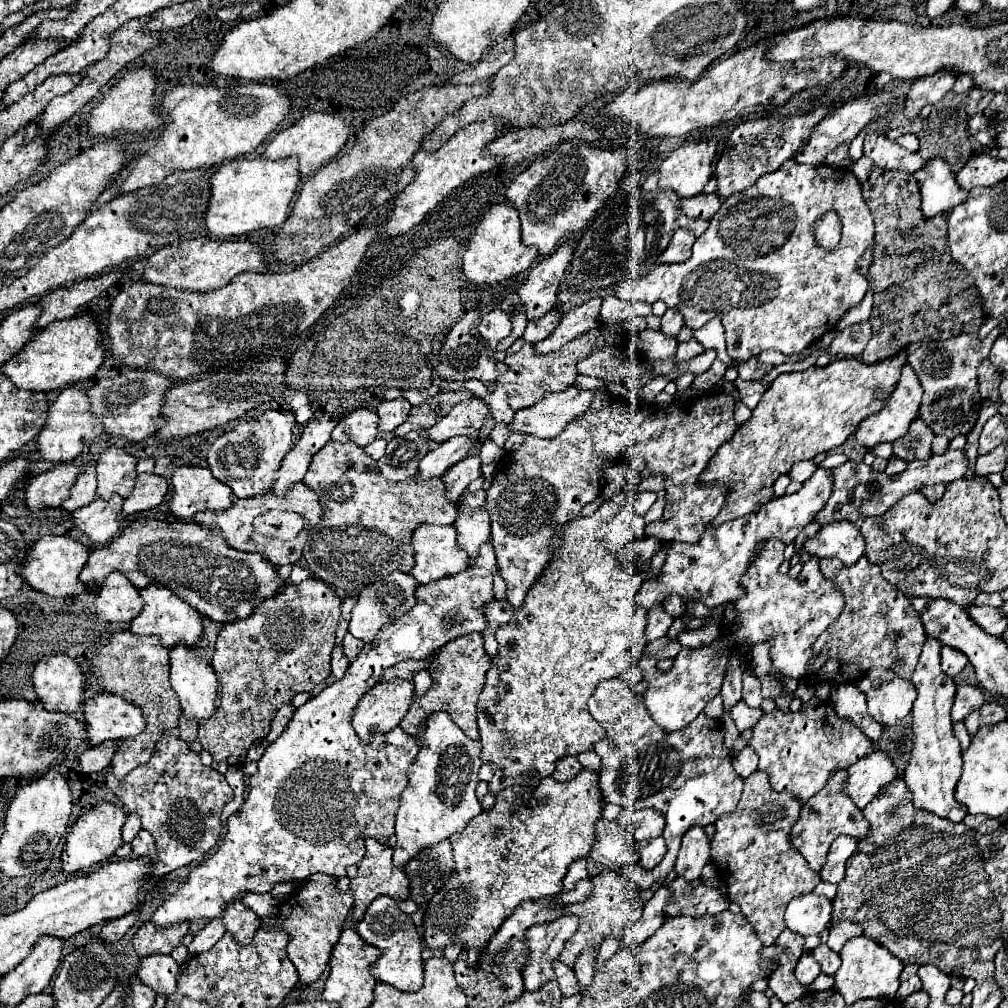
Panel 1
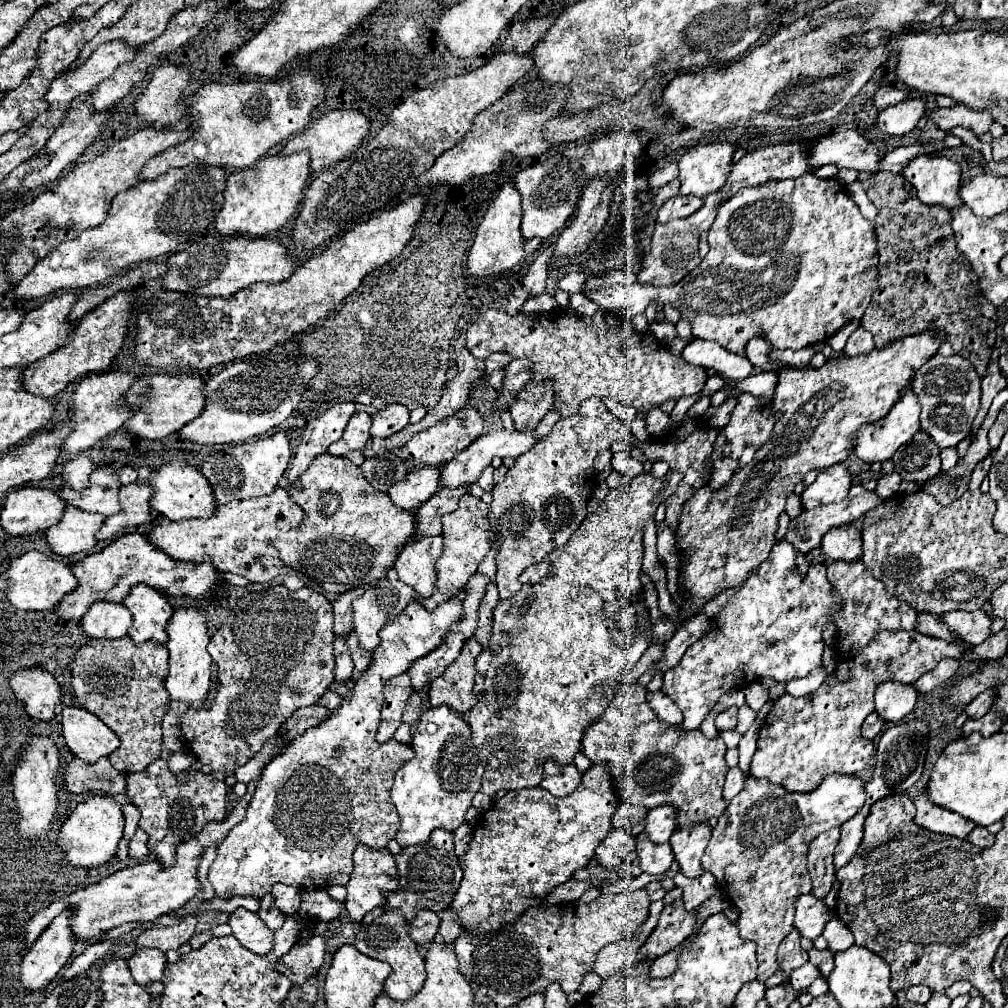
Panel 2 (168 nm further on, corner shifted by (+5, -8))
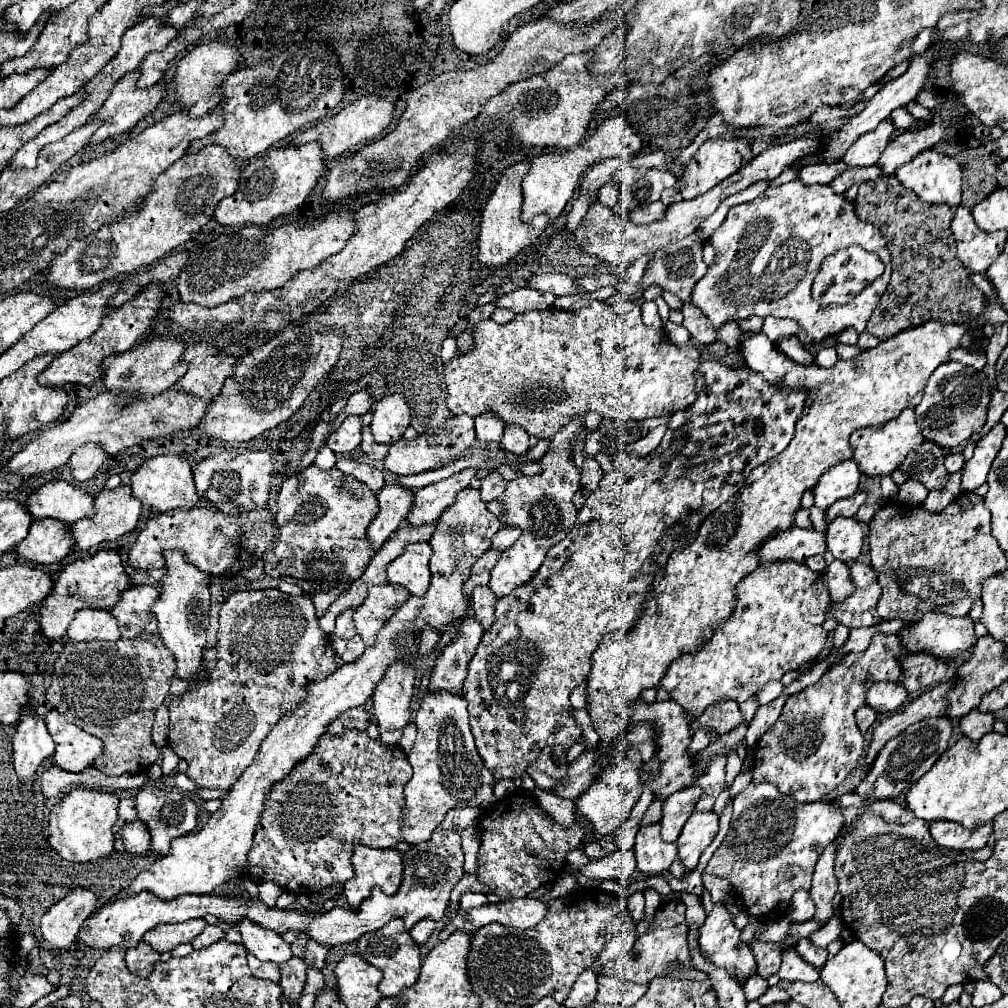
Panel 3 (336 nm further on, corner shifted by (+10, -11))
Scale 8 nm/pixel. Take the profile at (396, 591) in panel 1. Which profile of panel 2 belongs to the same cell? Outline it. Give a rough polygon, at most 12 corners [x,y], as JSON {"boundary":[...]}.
{"boundary":[[384,577],[354,601],[360,647],[380,645],[380,629],[404,611],[416,591]]}

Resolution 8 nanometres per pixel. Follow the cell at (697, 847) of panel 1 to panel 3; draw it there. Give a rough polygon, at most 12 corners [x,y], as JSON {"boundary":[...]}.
{"boundary":[[693,812],[677,850],[683,866],[697,868],[717,834],[717,814]]}

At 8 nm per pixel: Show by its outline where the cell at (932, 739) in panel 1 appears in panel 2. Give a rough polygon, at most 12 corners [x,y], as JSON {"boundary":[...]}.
{"boundary":[[914,799],[916,823],[928,831],[966,839],[976,823]]}

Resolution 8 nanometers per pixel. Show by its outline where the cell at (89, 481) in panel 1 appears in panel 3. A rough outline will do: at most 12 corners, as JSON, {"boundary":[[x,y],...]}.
{"boundary":[[81,446],[69,460],[73,480],[89,480],[107,454]]}

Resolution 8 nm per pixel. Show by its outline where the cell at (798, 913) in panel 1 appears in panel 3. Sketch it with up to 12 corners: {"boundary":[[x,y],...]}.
{"boundary":[[797,890],[789,906],[791,922],[807,922],[815,904],[807,890]]}

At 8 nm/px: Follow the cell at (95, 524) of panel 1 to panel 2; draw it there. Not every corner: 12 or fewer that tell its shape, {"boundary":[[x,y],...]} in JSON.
{"boundary":[[66,507],[48,531],[56,555],[90,551],[98,543],[102,515]]}

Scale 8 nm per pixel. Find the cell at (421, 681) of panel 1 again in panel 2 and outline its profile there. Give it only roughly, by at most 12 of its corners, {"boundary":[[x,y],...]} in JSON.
{"boundary":[[420,693],[410,697],[404,723],[414,725],[422,715]]}

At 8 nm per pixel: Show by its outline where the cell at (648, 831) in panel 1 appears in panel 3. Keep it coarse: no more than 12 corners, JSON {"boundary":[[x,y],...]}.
{"boundary":[[679,790],[663,802],[661,838],[677,840],[699,790]]}

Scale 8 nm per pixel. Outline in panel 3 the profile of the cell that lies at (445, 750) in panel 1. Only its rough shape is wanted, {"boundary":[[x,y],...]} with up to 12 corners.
{"boundary":[[427,694],[407,754],[403,838],[493,804],[467,704]]}

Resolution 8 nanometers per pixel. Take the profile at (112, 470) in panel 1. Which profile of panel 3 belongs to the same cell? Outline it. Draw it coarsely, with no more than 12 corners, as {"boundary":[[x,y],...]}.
{"boundary":[[47,482],[27,500],[33,518],[73,524],[95,514],[95,496]]}

